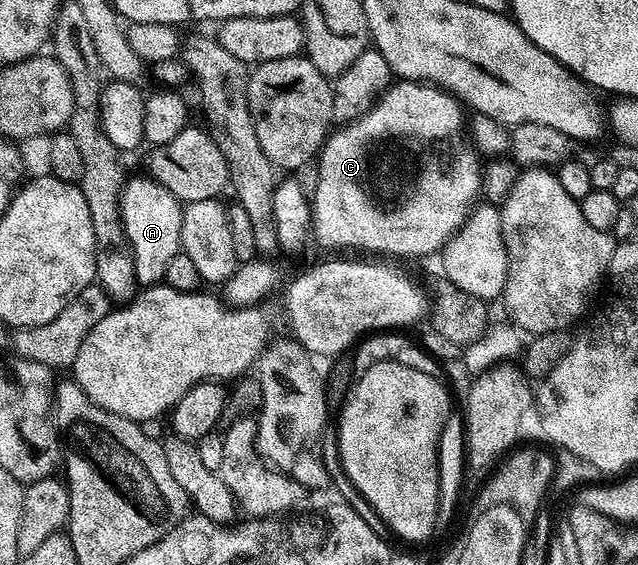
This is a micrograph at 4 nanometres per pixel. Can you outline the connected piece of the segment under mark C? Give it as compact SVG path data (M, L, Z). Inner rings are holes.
M396 81L388 90L376 100L368 111L349 123L337 126L324 141L320 154L315 160L316 188L311 188L310 202L312 205L312 234L320 247L325 247L325 252L340 253L343 247L349 247L352 253L367 253L372 257L388 257L384 255L397 255L400 259L420 259L423 255L435 256L443 248L448 239L456 232L468 218L470 212L477 206L481 198L481 172L482 155L474 146L469 132L466 130L465 108L455 95L447 92L442 87L437 87L427 81Z

